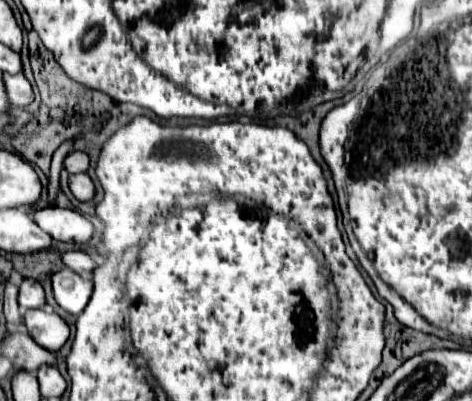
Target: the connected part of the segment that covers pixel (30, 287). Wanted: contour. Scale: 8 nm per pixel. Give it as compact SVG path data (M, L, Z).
M23 280L19 286L19 306L23 310L29 308L43 308L45 306L45 292L37 280Z

